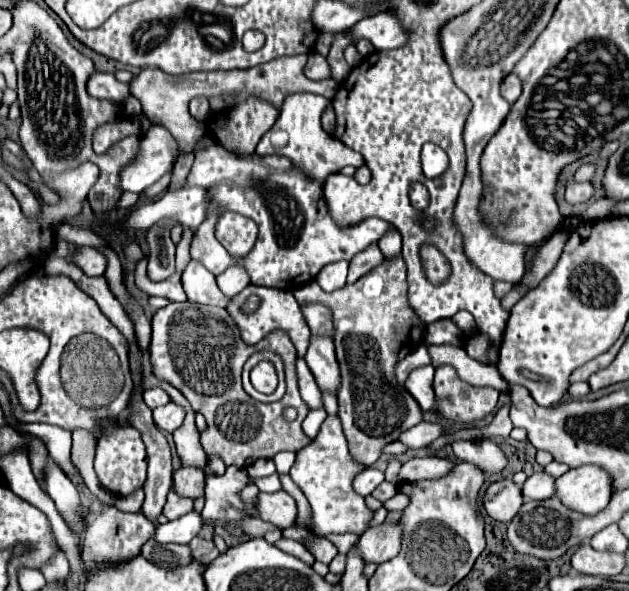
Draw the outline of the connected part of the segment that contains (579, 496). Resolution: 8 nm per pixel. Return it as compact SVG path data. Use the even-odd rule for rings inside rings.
M599 465L575 467L557 479L555 495L571 509L595 515L607 507L613 495L613 477Z

